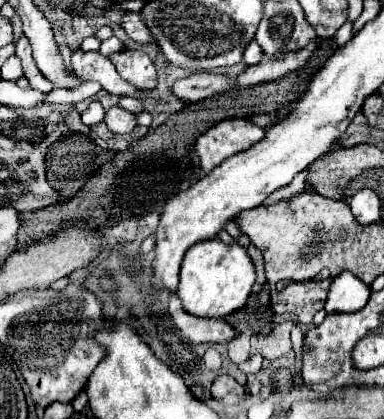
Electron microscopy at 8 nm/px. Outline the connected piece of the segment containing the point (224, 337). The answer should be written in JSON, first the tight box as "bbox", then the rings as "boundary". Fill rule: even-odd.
{"bbox":[169,291,237,343],"boundary":[[[175,291],[169,295],[169,313],[175,325],[191,343],[229,343],[237,331],[225,319],[195,319],[181,307],[181,299]]]}

